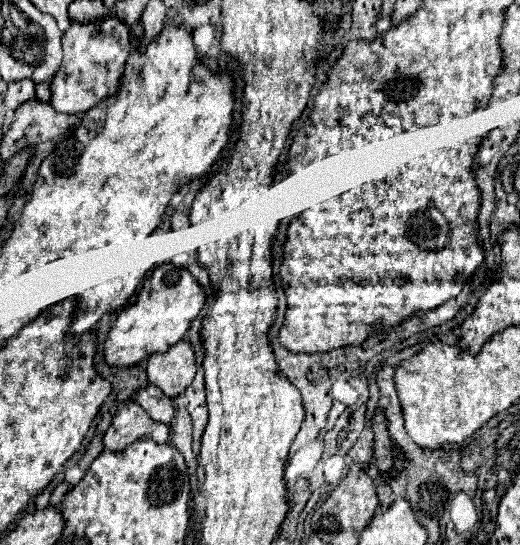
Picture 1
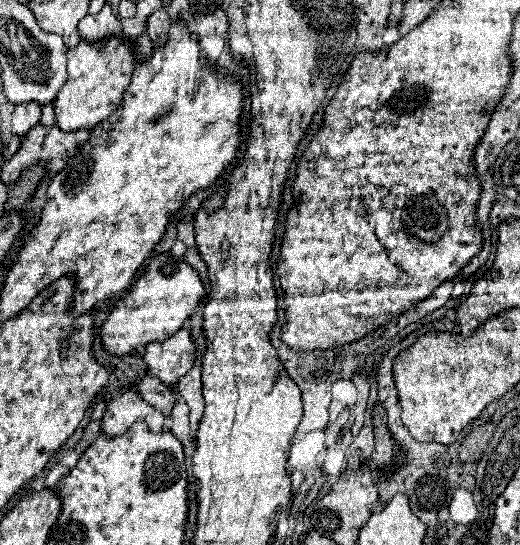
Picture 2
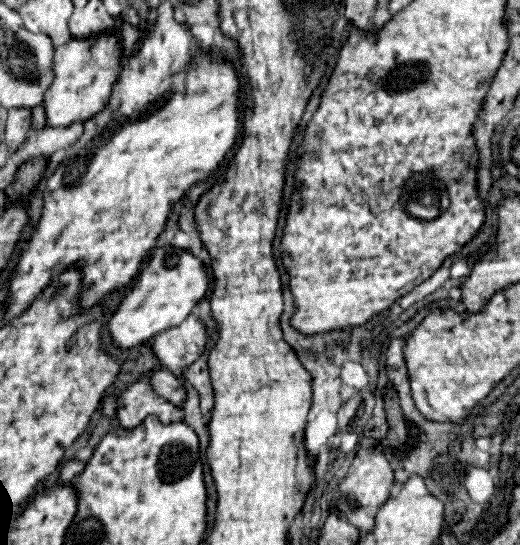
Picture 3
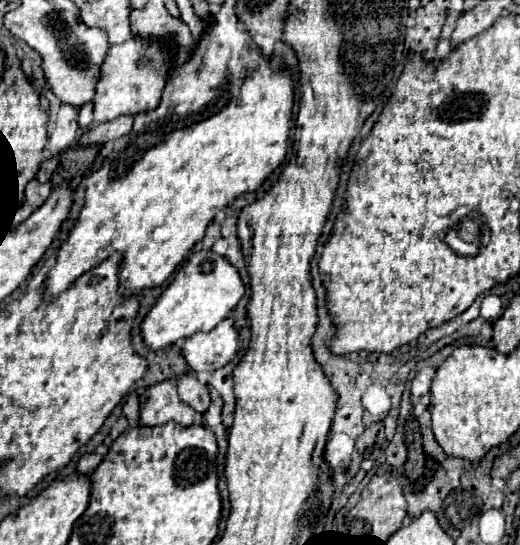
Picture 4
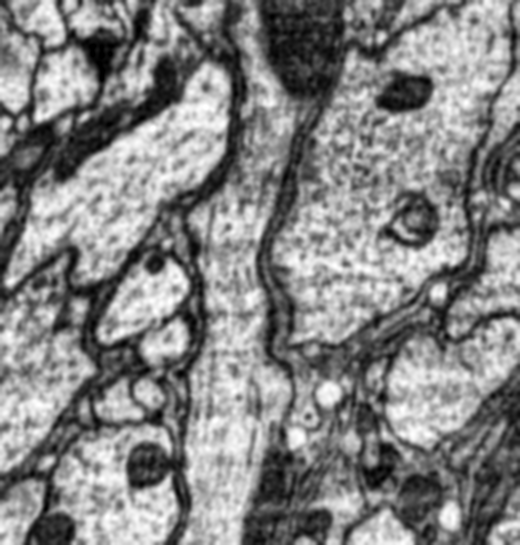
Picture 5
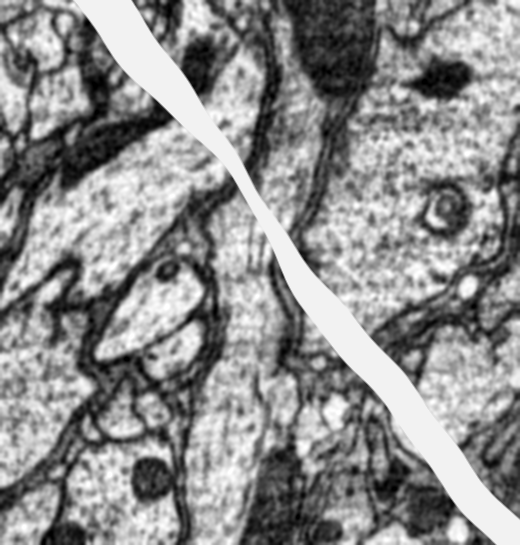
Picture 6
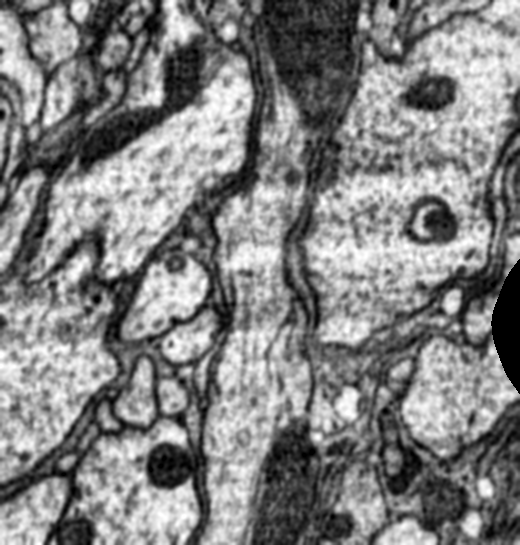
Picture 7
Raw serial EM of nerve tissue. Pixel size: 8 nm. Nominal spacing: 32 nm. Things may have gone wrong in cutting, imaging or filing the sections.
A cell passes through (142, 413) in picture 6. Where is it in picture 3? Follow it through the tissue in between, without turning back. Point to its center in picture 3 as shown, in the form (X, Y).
(171, 387)

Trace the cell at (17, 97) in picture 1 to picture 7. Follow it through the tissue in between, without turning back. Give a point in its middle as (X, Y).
(18, 145)

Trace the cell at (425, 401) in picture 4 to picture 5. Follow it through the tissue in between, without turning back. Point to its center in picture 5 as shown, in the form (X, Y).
(375, 372)

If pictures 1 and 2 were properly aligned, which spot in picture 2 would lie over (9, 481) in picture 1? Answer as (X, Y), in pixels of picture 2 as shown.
(3, 466)

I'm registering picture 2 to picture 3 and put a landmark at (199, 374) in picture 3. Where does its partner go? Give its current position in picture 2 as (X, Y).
(191, 384)

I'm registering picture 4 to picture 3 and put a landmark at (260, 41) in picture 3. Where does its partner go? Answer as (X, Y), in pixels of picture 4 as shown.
(318, 59)

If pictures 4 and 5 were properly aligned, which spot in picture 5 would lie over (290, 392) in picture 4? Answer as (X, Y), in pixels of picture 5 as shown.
(242, 386)

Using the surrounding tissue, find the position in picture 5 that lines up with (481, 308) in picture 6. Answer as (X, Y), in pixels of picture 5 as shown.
(450, 319)

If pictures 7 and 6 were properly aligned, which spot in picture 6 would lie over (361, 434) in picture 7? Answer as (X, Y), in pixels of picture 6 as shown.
(350, 443)

